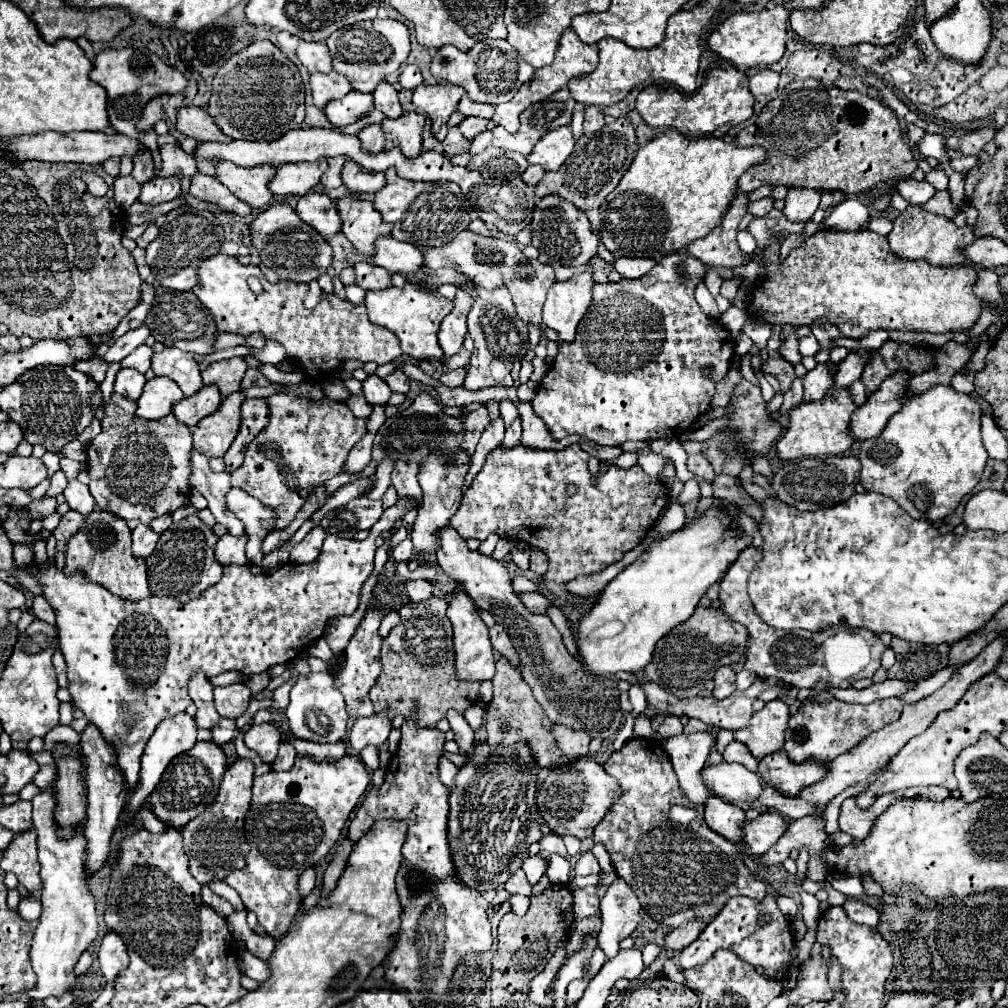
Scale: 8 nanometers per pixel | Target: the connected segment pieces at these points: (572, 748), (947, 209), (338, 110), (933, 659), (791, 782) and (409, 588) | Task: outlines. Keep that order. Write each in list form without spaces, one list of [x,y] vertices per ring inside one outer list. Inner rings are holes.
[[[563,726],[553,728],[553,734],[555,734],[557,742],[559,742],[559,748],[563,750],[563,754],[567,758],[575,760],[579,756],[587,756],[589,742],[591,742],[589,734],[577,732],[577,730],[571,730],[571,728],[563,728]]]
[[[947,190],[937,192],[931,200],[927,200],[927,202],[923,204],[923,208],[925,208],[927,212],[939,214],[939,216],[947,216],[947,218],[953,218],[953,216],[959,212],[957,208],[953,208],[953,204],[951,204],[951,198],[949,198],[949,192],[947,192]]]
[[[349,92],[341,100],[333,100],[325,106],[325,116],[335,128],[343,128],[347,124],[357,122],[367,112],[373,110],[373,96],[363,92]]]
[[[893,638],[891,648],[895,650],[897,662],[887,670],[887,678],[893,678],[893,680],[919,682],[947,666],[947,654],[949,654],[947,644],[927,646],[927,644]]]
[[[777,750],[759,762],[759,772],[769,786],[787,798],[795,798],[801,788],[807,788],[825,776],[827,764],[817,764],[817,760],[793,764],[793,760],[785,756],[785,750]]]
[[[409,580],[405,584],[405,594],[409,600],[413,602],[419,602],[419,600],[427,600],[431,594],[435,592],[433,584],[427,582],[427,580]]]

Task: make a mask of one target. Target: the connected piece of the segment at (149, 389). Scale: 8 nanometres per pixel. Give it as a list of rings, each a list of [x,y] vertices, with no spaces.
[[[155,376],[147,380],[143,386],[143,394],[137,400],[139,402],[137,416],[145,420],[159,420],[167,416],[171,412],[171,406],[181,398],[183,398],[183,392],[173,380],[165,376],[159,376],[159,378]]]

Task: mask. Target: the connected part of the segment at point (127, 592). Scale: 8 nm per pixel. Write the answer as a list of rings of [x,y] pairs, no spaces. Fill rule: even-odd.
[[[93,510],[89,516],[85,516],[85,522],[79,528],[79,532],[69,540],[69,546],[65,552],[65,572],[71,574],[75,570],[81,570],[89,580],[105,586],[107,590],[113,590],[113,594],[121,598],[139,600],[149,596],[147,566],[145,566],[145,560],[133,556],[129,536],[131,536],[131,530],[123,520],[117,520],[117,516],[113,516],[111,512]],[[81,532],[97,532],[97,534],[81,548]]]

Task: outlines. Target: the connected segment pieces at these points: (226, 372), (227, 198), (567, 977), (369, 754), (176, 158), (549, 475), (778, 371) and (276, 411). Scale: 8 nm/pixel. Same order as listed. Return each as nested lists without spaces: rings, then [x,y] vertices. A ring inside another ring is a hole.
[[[229,358],[221,362],[213,362],[207,370],[201,372],[203,384],[217,384],[221,396],[229,396],[241,388],[241,378],[247,370],[245,358]]]
[[[197,172],[197,176],[193,176],[191,180],[191,196],[217,204],[219,208],[233,212],[235,216],[247,218],[251,214],[251,206],[243,204],[239,198],[235,198],[221,182],[217,182],[213,176],[205,176],[201,172]]]
[[[589,938],[587,940],[587,946],[577,952],[575,956],[571,956],[567,960],[567,964],[559,970],[557,974],[557,982],[555,982],[555,996],[565,996],[565,990],[567,990],[567,984],[579,976],[583,976],[583,966],[585,962],[589,960],[589,956],[593,954],[593,948],[597,946],[597,940],[595,938]]]
[[[369,746],[369,748],[365,748],[365,752],[361,752],[359,754],[361,756],[361,760],[371,768],[371,770],[375,770],[377,766],[379,766],[379,756],[377,756],[377,748],[373,748],[373,746]]]
[[[163,144],[159,150],[163,158],[161,177],[168,178],[178,173],[193,176],[197,172],[195,158],[191,154],[185,154],[179,144]]]
[[[517,444],[513,448],[497,446],[493,450],[481,472],[475,476],[473,484],[463,494],[461,508],[451,516],[451,526],[467,538],[485,540],[489,534],[497,534],[499,538],[523,540],[533,548],[539,548],[549,558],[549,572],[543,576],[547,590],[561,598],[575,598],[567,592],[565,584],[579,574],[595,574],[607,568],[613,562],[619,562],[625,552],[633,550],[653,528],[661,510],[669,504],[669,494],[659,476],[647,476],[643,468],[637,464],[629,470],[621,470],[617,466],[609,466],[605,474],[597,474],[595,482],[587,468],[589,454],[579,448],[579,444],[571,444],[559,452],[555,450],[535,450]],[[575,484],[577,492],[573,496],[567,494],[567,486]]]
[[[777,356],[777,358],[767,358],[767,360],[761,364],[761,372],[763,372],[763,374],[773,374],[773,376],[777,376],[777,380],[779,380],[779,392],[787,392],[789,386],[793,384],[793,380],[795,380],[793,364],[781,360],[779,356]]]
[[[287,392],[271,396],[269,408],[269,426],[249,444],[245,462],[231,474],[231,484],[271,506],[277,512],[275,528],[287,528],[303,506],[311,486],[341,474],[345,456],[367,432],[367,420],[355,418],[347,404],[337,400],[311,400]]]

